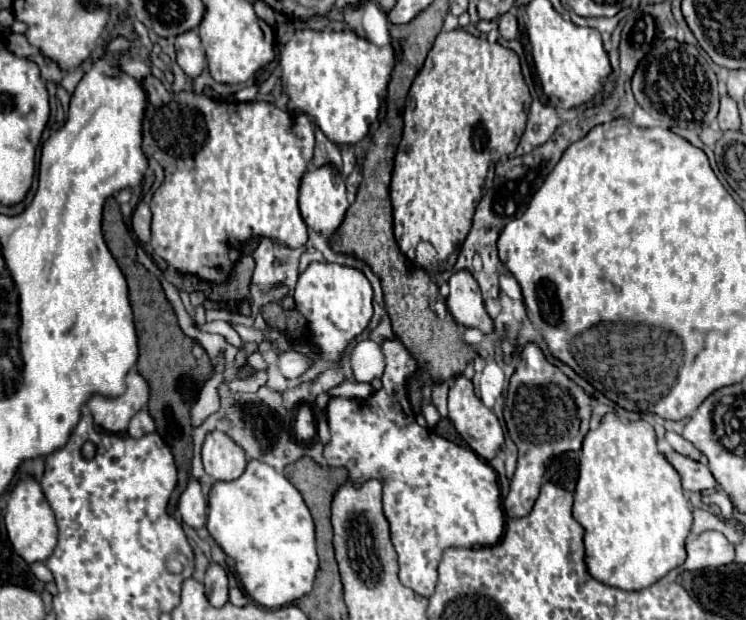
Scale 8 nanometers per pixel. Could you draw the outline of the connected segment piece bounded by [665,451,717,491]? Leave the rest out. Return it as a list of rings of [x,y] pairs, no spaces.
[[[675,451],[667,453],[665,457],[673,465],[673,469],[681,475],[683,489],[687,489],[687,491],[705,491],[705,489],[715,489],[717,487],[717,481],[713,479],[707,465],[701,465],[699,461],[683,457]]]

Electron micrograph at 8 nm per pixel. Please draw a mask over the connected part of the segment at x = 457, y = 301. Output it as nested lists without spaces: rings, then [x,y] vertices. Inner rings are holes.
[[[465,269],[457,271],[455,275],[451,275],[449,287],[451,293],[445,303],[449,313],[455,317],[455,321],[465,327],[481,329],[483,333],[491,333],[493,321],[485,311],[479,283],[475,281],[475,277]]]

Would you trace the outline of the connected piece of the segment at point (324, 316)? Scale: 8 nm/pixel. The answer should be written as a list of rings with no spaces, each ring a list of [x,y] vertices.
[[[311,263],[297,281],[295,309],[311,311],[307,317],[307,341],[315,345],[323,357],[339,359],[347,343],[357,337],[373,315],[373,289],[363,271],[339,263]]]

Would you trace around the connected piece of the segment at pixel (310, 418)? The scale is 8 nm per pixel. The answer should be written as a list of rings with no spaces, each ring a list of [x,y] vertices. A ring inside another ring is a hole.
[[[301,405],[297,415],[295,415],[295,435],[303,443],[313,441],[313,437],[317,435],[315,415],[313,415],[313,409],[309,405]]]

